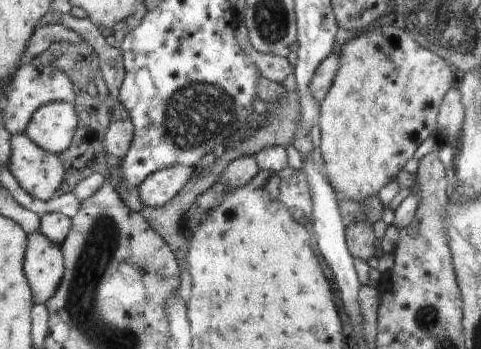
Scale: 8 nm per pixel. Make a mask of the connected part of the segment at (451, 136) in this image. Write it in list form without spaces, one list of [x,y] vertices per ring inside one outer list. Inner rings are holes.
[[[452,88],[443,99],[441,119],[438,120],[439,133],[444,132],[446,142],[456,144],[461,139],[461,129],[465,123],[465,109],[461,103],[461,91]]]

